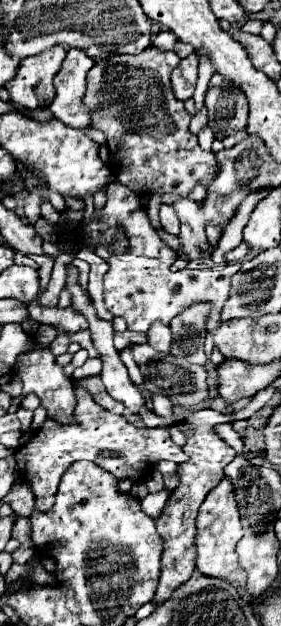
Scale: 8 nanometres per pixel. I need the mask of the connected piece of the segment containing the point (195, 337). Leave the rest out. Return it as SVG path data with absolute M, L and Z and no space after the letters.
M194 304L170 322L170 330L172 330L170 354L172 356L198 354L204 350L208 310L210 310L208 304Z

